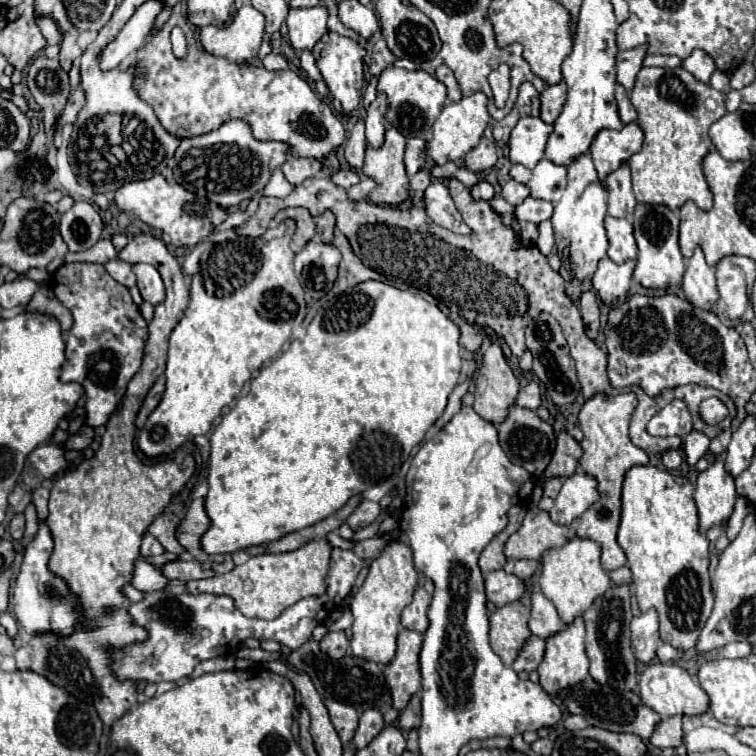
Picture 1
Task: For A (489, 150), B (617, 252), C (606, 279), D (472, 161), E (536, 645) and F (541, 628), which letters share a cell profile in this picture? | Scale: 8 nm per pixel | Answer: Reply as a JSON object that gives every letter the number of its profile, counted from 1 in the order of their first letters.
{"A":1,"B":2,"C":3,"D":1,"E":4,"F":5}

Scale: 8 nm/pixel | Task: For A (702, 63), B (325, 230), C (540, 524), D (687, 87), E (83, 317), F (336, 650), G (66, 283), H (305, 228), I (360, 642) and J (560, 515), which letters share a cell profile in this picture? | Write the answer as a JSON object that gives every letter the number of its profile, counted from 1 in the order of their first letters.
{"A":1,"B":2,"C":3,"D":4,"E":5,"F":6,"G":5,"H":7,"I":8,"J":9}

